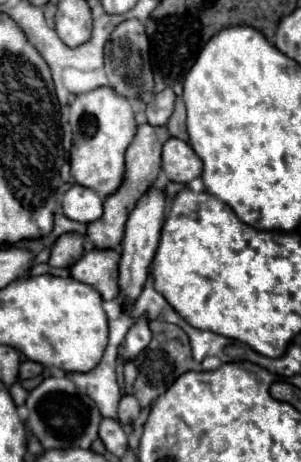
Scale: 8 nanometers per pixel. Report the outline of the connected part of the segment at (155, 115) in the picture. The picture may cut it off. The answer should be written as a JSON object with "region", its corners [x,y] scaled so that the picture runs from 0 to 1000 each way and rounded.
{"region":[[[551,188],[545,197],[518,201],[492,227],[485,227],[485,253],[492,253],[492,266],[525,275],[525,271],[551,271],[571,240],[578,240],[578,219],[585,219],[585,206],[565,188]]]}

